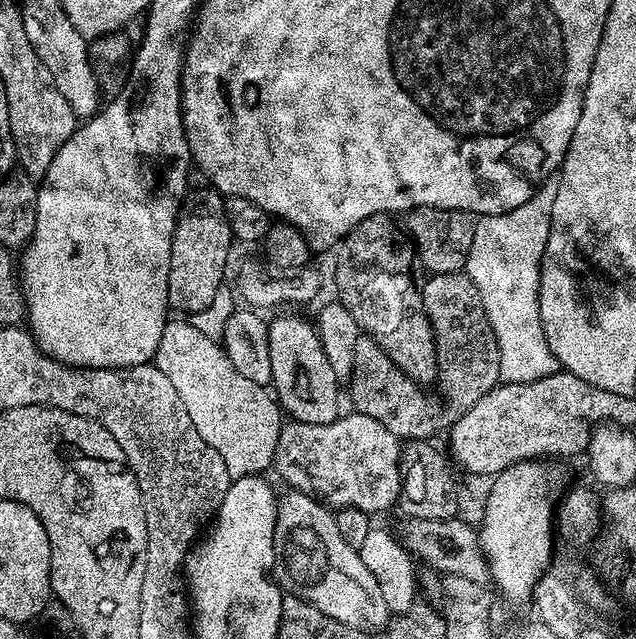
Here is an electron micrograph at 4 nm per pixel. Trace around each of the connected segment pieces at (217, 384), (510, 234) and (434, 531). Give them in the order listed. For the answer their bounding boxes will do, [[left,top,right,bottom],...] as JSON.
[[154,319,282,477],[464,178,559,384],[398,518,490,585]]

